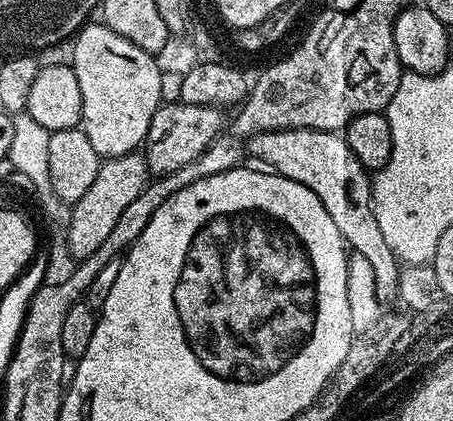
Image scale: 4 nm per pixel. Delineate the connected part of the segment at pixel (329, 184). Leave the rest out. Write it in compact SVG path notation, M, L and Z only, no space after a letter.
M284 129L265 131L253 135L248 140L248 155L262 159L261 166L292 181L300 181L328 209L328 217L340 229L340 237L353 254L364 257L377 279L394 279L394 268L399 260L388 243L384 241L383 230L376 221L374 201L371 195L371 176L352 153L346 143L345 134L337 131L317 131L316 129Z

